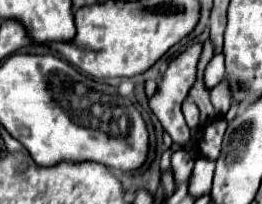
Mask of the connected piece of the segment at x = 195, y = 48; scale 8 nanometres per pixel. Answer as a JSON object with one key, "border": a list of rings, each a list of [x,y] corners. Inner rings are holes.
{"border":[[[196,43],[188,47],[178,59],[174,59],[160,81],[158,93],[150,99],[152,113],[160,119],[162,127],[176,143],[188,143],[190,139],[190,129],[184,121],[180,105],[186,99],[188,89],[196,81],[196,63],[198,63],[200,51],[202,51],[202,45]]]}

